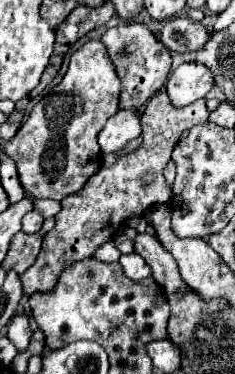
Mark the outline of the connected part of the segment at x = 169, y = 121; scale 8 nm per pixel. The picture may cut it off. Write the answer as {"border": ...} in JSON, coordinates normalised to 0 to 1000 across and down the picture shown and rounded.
{"border":[[[677,241],[677,251],[660,251],[626,273],[617,299],[600,310],[609,385],[574,406],[506,422],[464,449],[421,449],[421,465],[404,465],[404,476],[387,476],[353,497],[353,508],[260,535],[268,556],[234,578],[243,588],[234,610],[191,626],[183,668],[166,674],[157,701],[89,738],[98,786],[132,791],[149,781],[200,781],[234,770],[243,743],[277,722],[277,711],[336,701],[353,690],[387,690],[438,647],[472,642],[481,626],[515,615],[515,604],[549,578],[609,572],[660,540],[668,545],[719,540],[728,503],[694,471],[694,455],[728,428],[728,406],[787,348],[821,342],[830,332],[881,326],[881,316],[889,316],[889,294],[864,262],[830,267],[804,283],[745,289],[719,257],[694,241]]]}

